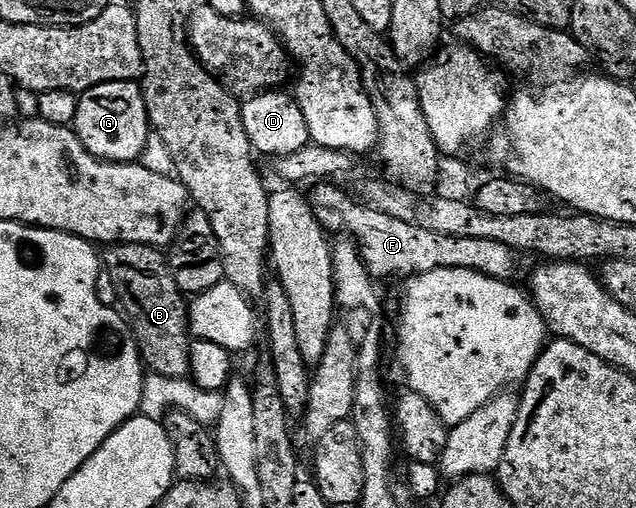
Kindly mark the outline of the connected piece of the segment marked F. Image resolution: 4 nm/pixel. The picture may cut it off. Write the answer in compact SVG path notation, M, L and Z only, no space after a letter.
M321 182L314 187L317 189L314 190L313 196L311 195L313 213L317 215L320 224L325 227L326 233L341 232L337 234L344 234L357 241L357 246L361 249L361 257L374 281L382 282L381 280L387 279L388 276L412 278L440 268L467 268L472 272L482 272L485 276L506 282L514 279L513 275L517 272L519 256L513 249L503 246L499 242L491 242L487 238L455 238L447 234L439 234L435 230L423 230L414 224L399 222L399 218L391 218L379 210L370 208L360 199L352 200L343 189L336 188L333 184L336 183Z

